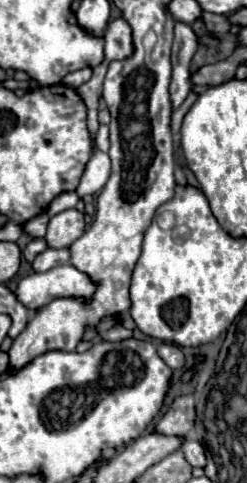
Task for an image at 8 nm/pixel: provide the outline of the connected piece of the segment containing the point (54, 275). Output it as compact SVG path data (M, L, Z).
M59 265L45 273L33 273L17 285L17 299L29 307L39 309L55 297L85 297L89 299L95 285L89 277L77 271L73 265Z

